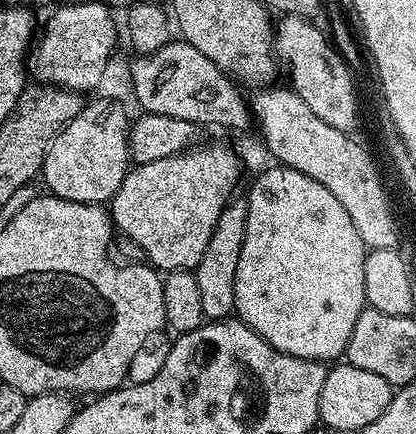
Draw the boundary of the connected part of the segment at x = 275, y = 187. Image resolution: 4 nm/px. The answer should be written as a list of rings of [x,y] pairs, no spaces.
[[[272,164],[272,167],[270,167],[270,168],[269,168],[269,170],[264,170],[264,171],[262,171],[262,172],[261,172],[261,174],[260,174],[260,175],[258,175],[258,176],[257,176],[257,178],[256,178],[256,183],[254,183],[254,184],[253,184],[253,186],[252,186],[252,187],[250,187],[250,188],[249,188],[249,190],[248,190],[248,194],[247,194],[247,193],[246,193],[246,201],[247,201],[247,203],[248,203],[248,211],[247,211],[247,212],[246,212],[246,240],[242,240],[242,252],[241,252],[241,254],[239,254],[239,255],[238,255],[238,272],[237,272],[237,273],[236,273],[236,275],[235,275],[235,276],[234,276],[234,300],[235,300],[235,301],[236,301],[236,308],[235,308],[235,313],[236,313],[236,314],[237,314],[237,315],[238,315],[238,317],[239,317],[239,319],[240,319],[240,321],[242,321],[242,322],[245,322],[245,323],[246,323],[246,325],[247,325],[247,326],[249,326],[249,327],[250,327],[250,329],[252,329],[252,330],[253,330],[253,332],[254,332],[254,333],[255,333],[255,334],[257,334],[257,335],[258,335],[258,336],[262,336],[262,340],[266,340],[266,344],[270,344],[270,345],[271,345],[271,346],[273,346],[273,347],[274,347],[274,349],[275,349],[275,350],[277,350],[277,351],[278,351],[278,352],[282,352],[282,353],[283,353],[283,354],[289,354],[289,355],[290,355],[290,356],[298,356],[298,357],[299,357],[299,358],[301,358],[301,359],[302,359],[302,360],[310,360],[310,361],[311,361],[311,362],[323,362],[323,363],[325,363],[325,364],[328,364],[328,363],[331,363],[331,362],[332,362],[332,361],[333,361],[333,360],[336,360],[336,359],[332,359],[332,360],[331,360],[331,358],[336,358],[336,357],[338,357],[338,356],[339,356],[339,354],[340,354],[340,357],[341,357],[341,355],[343,355],[343,354],[344,354],[344,353],[345,353],[345,351],[347,351],[347,349],[348,349],[348,341],[349,341],[349,340],[350,340],[350,332],[354,332],[354,323],[356,323],[356,322],[357,322],[357,321],[358,321],[358,316],[359,316],[359,315],[360,315],[360,314],[361,314],[361,313],[362,313],[362,312],[363,312],[363,311],[364,311],[364,309],[365,309],[365,308],[366,308],[366,303],[365,303],[365,300],[364,300],[364,256],[365,256],[365,253],[366,253],[366,247],[365,247],[365,245],[364,245],[364,241],[363,241],[363,240],[362,240],[362,236],[358,236],[358,228],[354,228],[354,220],[350,220],[350,215],[349,215],[349,214],[347,214],[347,213],[346,213],[346,208],[342,208],[342,204],[341,204],[341,202],[340,202],[340,201],[338,201],[338,199],[337,199],[337,198],[336,198],[336,197],[335,197],[335,196],[334,196],[334,195],[332,195],[332,194],[331,194],[331,192],[330,192],[330,191],[329,191],[329,190],[328,190],[328,189],[326,189],[326,188],[322,188],[322,184],[318,184],[318,180],[310,180],[310,176],[306,176],[306,175],[305,175],[305,174],[303,174],[303,173],[302,173],[302,172],[298,172],[298,171],[297,171],[297,170],[295,170],[295,169],[294,169],[294,168],[290,168],[290,167],[289,167],[289,166],[281,166],[281,165],[279,165],[279,164]]]

